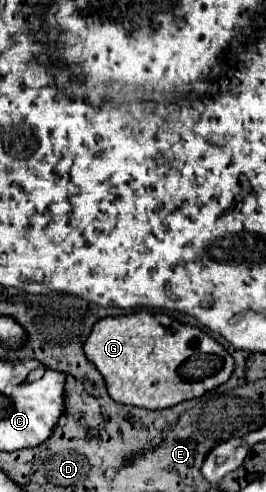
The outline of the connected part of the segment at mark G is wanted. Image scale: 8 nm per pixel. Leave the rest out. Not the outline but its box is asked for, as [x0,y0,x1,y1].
[84,312,234,410]

